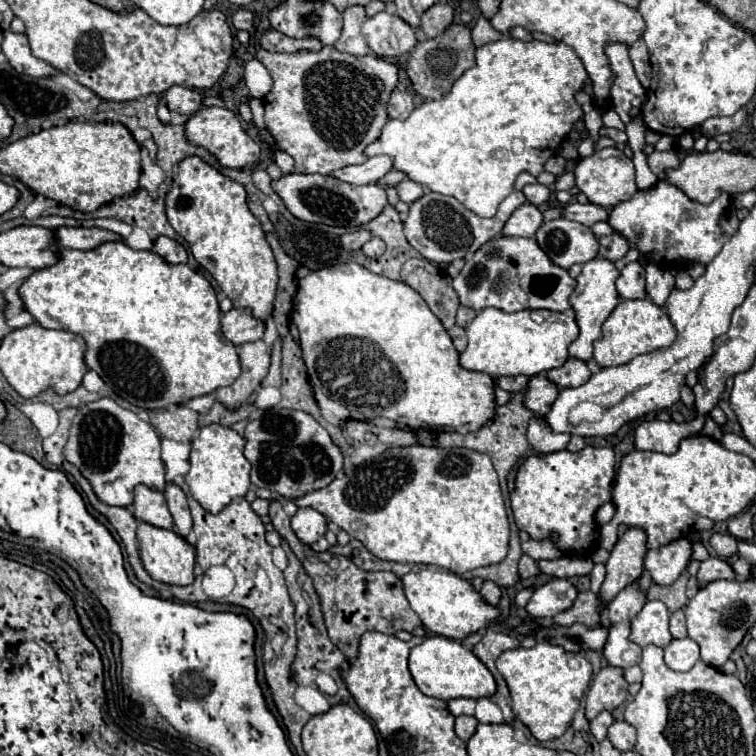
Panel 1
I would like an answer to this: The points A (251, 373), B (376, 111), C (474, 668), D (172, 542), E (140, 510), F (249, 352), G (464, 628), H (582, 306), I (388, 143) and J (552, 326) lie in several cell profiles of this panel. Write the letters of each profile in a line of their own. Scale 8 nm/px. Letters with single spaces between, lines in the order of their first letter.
A F
B
C
D
E
G
H
I
J

